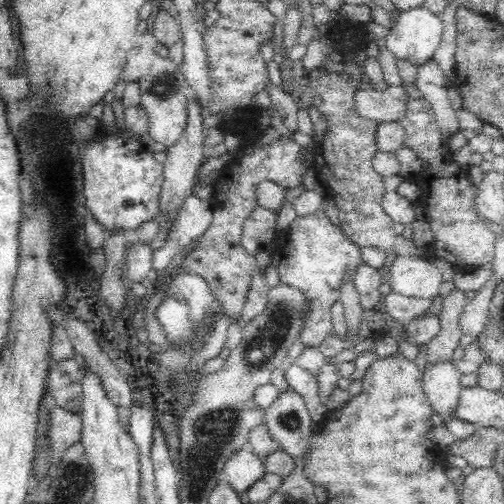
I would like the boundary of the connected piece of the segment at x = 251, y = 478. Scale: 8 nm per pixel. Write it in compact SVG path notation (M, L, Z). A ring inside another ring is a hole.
M240 448L226 459L223 472L227 476L230 486L242 495L266 470L262 460L250 448Z

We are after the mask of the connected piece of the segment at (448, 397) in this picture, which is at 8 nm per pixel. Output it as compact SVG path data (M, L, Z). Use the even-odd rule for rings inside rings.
M452 360L428 363L422 371L420 381L428 402L433 412L440 414L445 421L452 419L454 414L463 387L462 376Z

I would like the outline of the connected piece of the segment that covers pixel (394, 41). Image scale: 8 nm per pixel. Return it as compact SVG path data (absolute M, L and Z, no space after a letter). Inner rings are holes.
M422 4L402 11L382 43L395 58L422 66L433 59L442 31L441 15L430 12Z

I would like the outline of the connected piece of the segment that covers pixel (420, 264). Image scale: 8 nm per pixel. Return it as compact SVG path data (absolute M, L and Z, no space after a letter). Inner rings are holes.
M398 255L391 262L388 282L396 293L427 299L438 294L442 274L427 258Z

